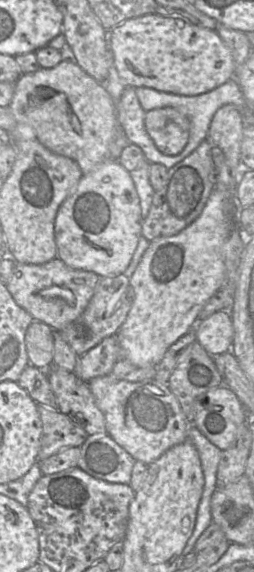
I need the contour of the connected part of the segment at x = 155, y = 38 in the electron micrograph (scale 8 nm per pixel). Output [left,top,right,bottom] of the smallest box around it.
[108,16,236,96]

